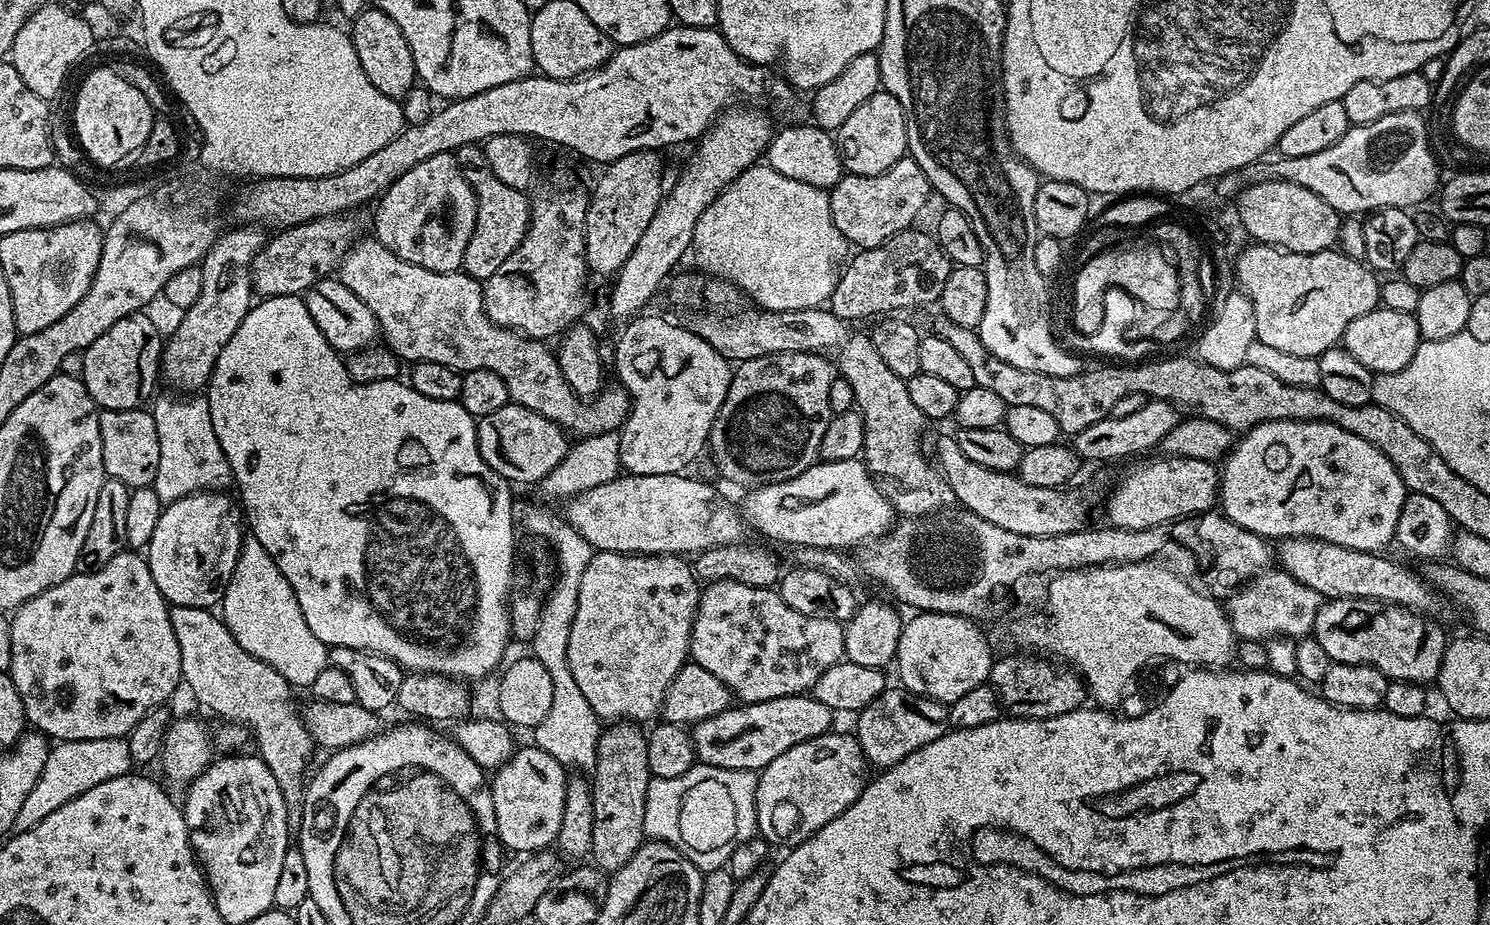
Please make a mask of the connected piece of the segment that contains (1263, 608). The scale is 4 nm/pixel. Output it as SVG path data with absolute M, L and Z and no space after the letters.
M1269 570L1237 588L1226 600L1228 620L1240 640L1267 642L1275 636L1303 638L1313 635L1312 627L1322 598L1310 586L1302 586L1289 572Z

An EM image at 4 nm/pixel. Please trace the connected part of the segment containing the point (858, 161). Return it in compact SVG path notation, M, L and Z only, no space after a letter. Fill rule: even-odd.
M878 91L874 98L862 102L840 129L834 133L836 148L840 152L840 161L844 163L845 173L853 176L873 176L882 174L894 166L908 150L908 123L902 110L902 102L894 94Z

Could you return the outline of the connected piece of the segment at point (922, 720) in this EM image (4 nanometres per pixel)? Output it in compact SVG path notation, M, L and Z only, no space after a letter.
M903 686L885 687L884 692L870 706L855 717L854 735L862 746L862 754L873 769L883 770L902 762L914 750L934 742L949 731L948 710L937 700L907 692Z

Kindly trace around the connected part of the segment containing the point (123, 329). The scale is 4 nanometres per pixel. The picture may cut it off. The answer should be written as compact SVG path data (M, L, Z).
M139 311L114 322L114 326L110 326L102 338L94 338L94 342L82 353L82 379L90 398L94 398L96 407L101 410L144 408L147 400L153 399L156 376L158 380L162 372L162 336L160 340L155 322L144 315L148 314Z

